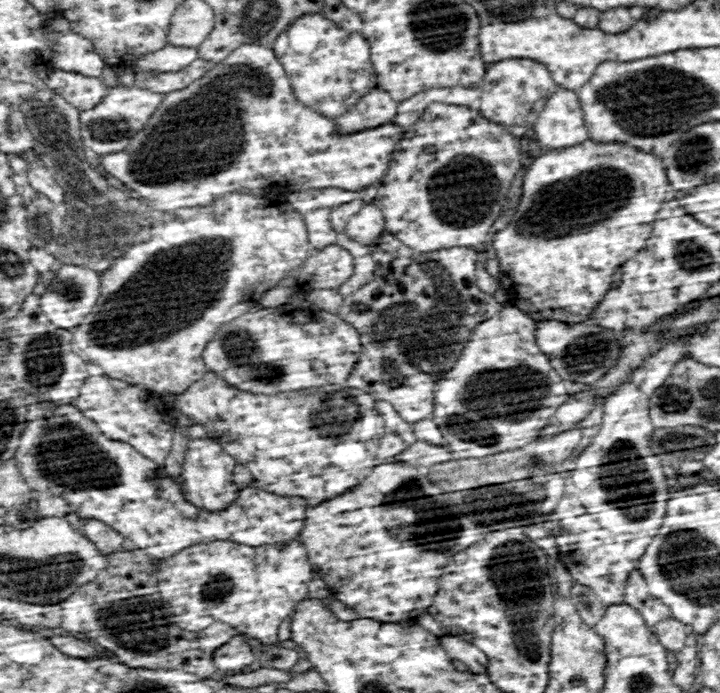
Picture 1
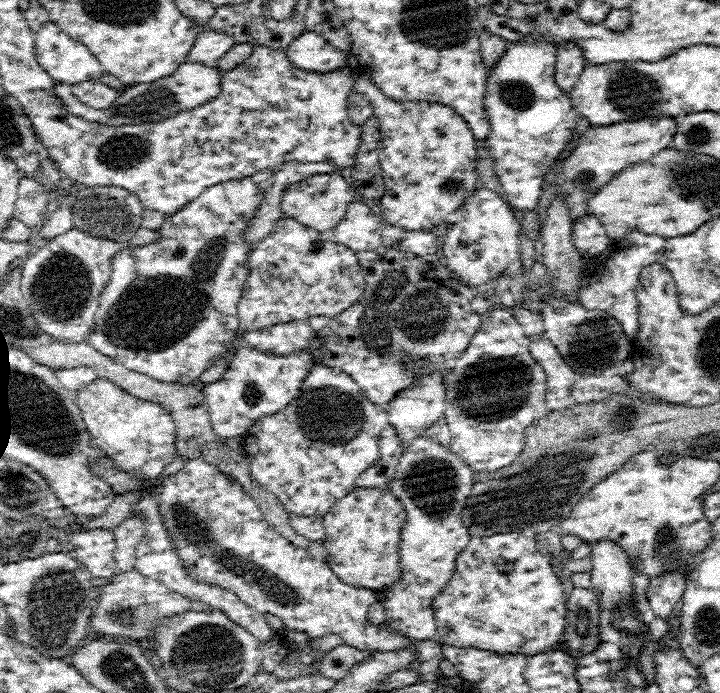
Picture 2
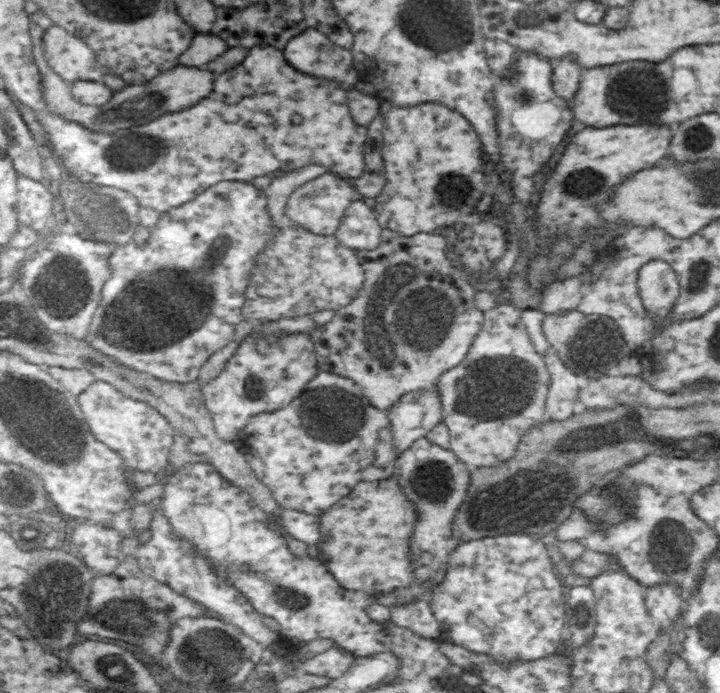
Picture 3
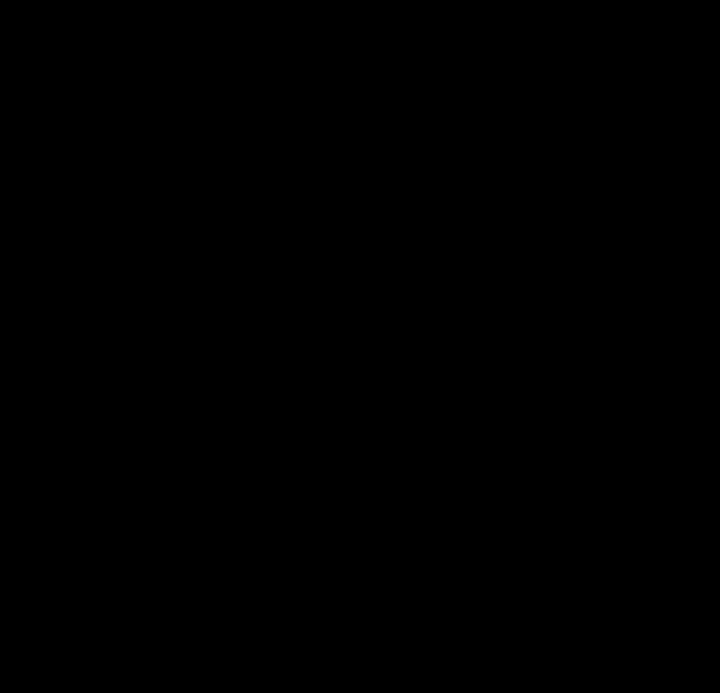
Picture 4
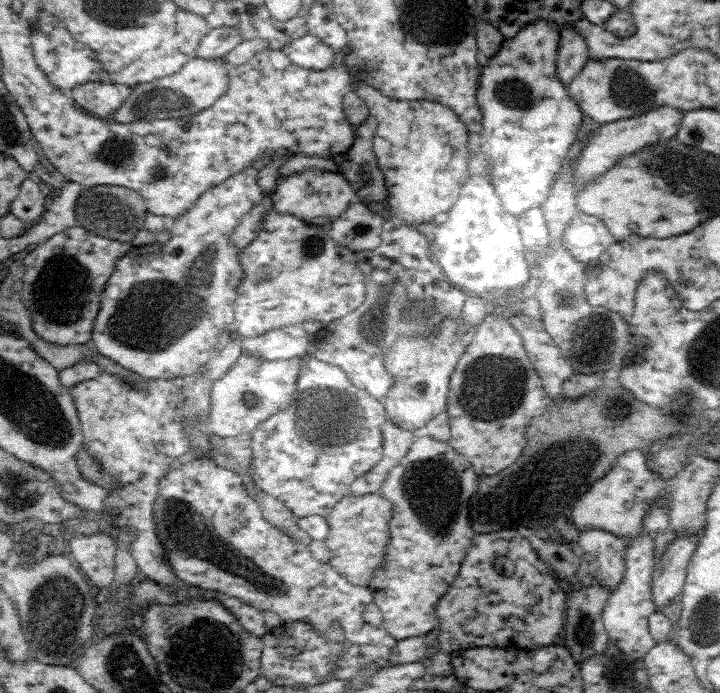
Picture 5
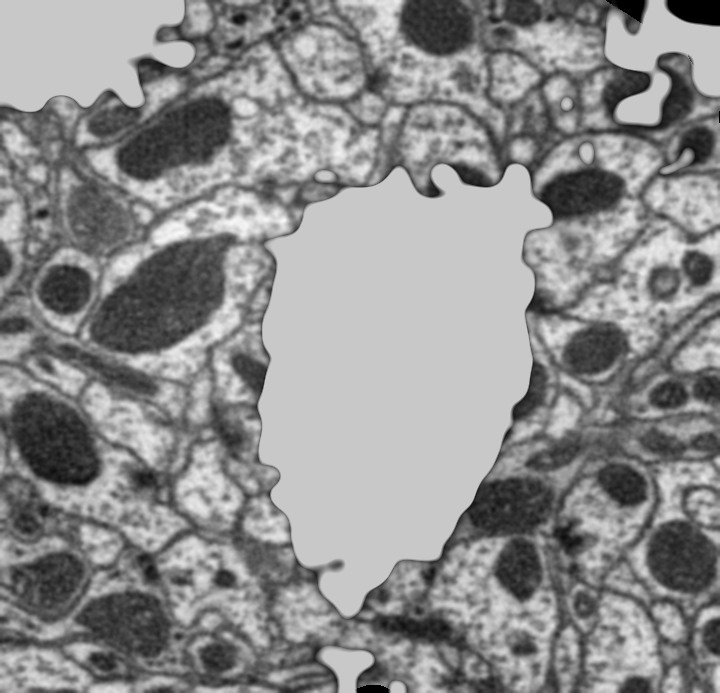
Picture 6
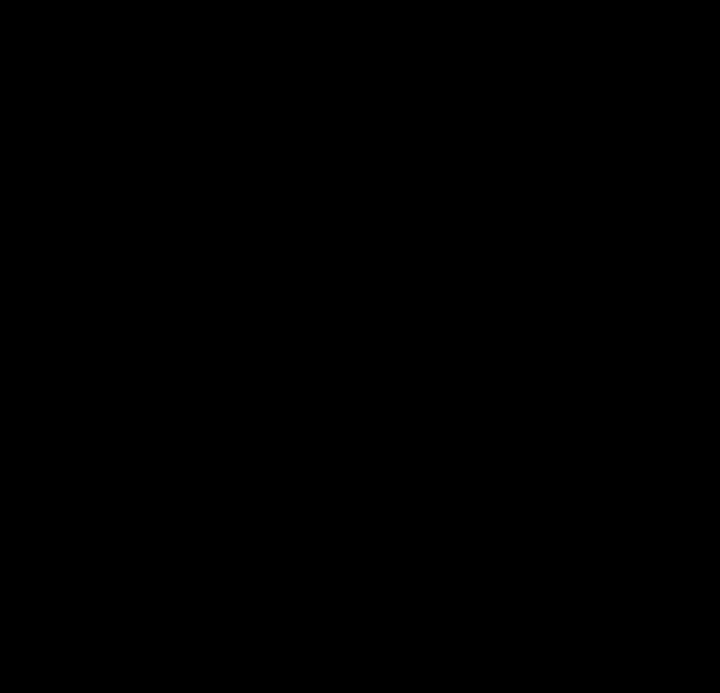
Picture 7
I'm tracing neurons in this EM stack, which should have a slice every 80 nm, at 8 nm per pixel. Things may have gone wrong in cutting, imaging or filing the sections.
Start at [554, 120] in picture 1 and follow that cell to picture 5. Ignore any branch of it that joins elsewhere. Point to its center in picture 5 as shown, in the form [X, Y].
[573, 54]

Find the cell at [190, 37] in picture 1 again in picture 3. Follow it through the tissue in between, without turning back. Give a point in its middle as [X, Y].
[191, 3]

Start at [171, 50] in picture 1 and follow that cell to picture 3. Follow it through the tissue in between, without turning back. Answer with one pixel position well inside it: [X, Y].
[205, 48]

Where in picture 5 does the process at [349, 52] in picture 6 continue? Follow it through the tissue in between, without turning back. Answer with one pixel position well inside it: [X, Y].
[308, 51]

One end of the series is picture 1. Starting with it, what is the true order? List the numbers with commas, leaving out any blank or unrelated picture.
1, 6, 3, 2, 5

